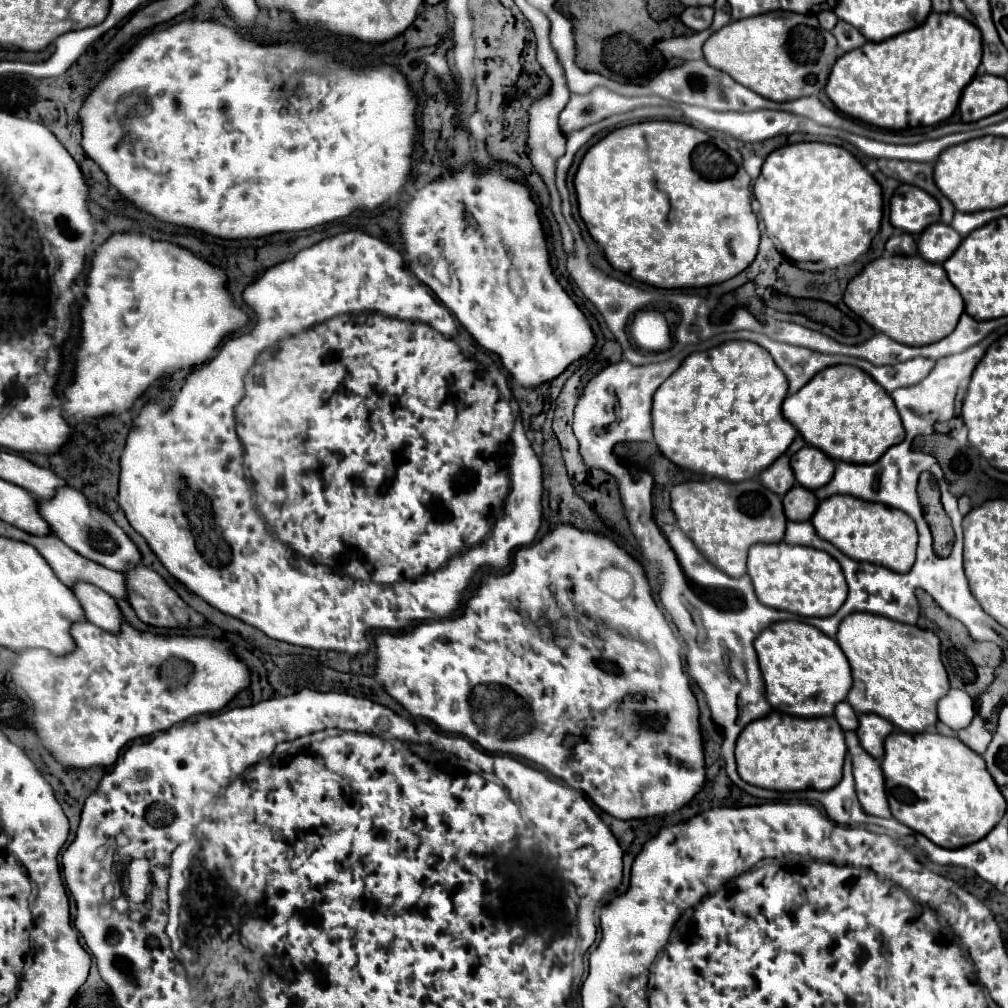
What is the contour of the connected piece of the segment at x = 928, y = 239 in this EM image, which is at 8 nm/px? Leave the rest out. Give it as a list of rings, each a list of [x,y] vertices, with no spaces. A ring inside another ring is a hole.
[[[935,222],[931,228],[925,228],[917,240],[919,256],[927,262],[937,264],[943,264],[955,252],[955,248],[959,248],[959,244],[961,234],[943,222]]]

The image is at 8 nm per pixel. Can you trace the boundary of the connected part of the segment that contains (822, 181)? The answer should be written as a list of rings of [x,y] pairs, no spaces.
[[[797,142],[771,152],[763,164],[761,176],[753,184],[753,194],[761,204],[761,216],[767,236],[775,248],[801,270],[823,272],[855,262],[871,246],[883,218],[883,196],[879,182],[845,148],[823,142]]]

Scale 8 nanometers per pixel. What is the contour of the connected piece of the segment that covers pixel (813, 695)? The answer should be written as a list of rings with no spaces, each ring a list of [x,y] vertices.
[[[775,622],[757,636],[755,650],[767,702],[779,712],[801,718],[833,716],[835,706],[843,702],[851,690],[851,668],[843,650],[815,626],[803,622]]]

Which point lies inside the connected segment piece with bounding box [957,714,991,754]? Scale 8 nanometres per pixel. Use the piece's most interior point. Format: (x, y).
(976, 736)

